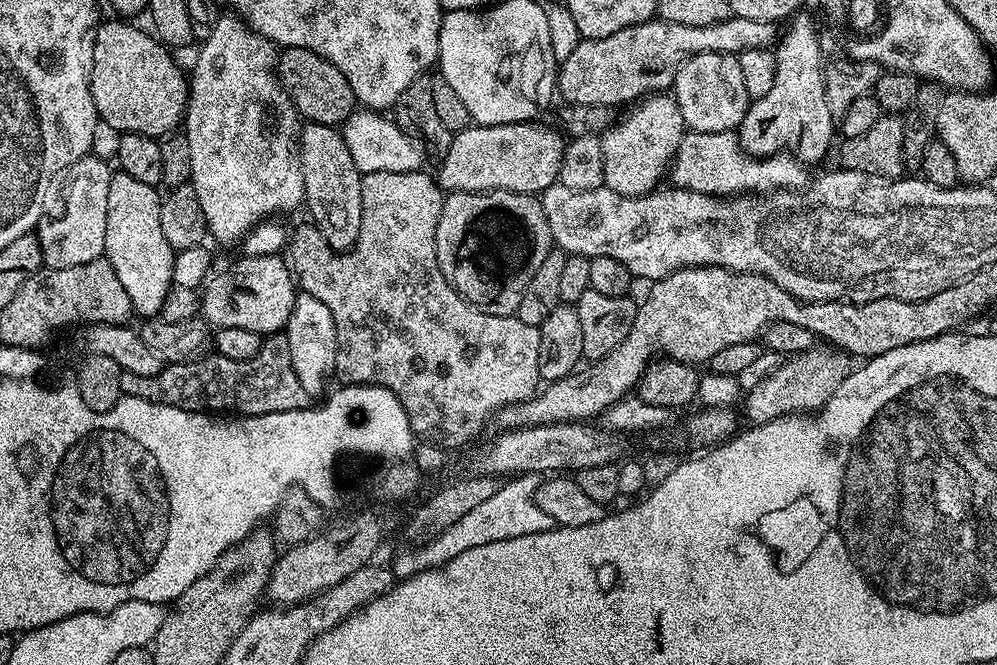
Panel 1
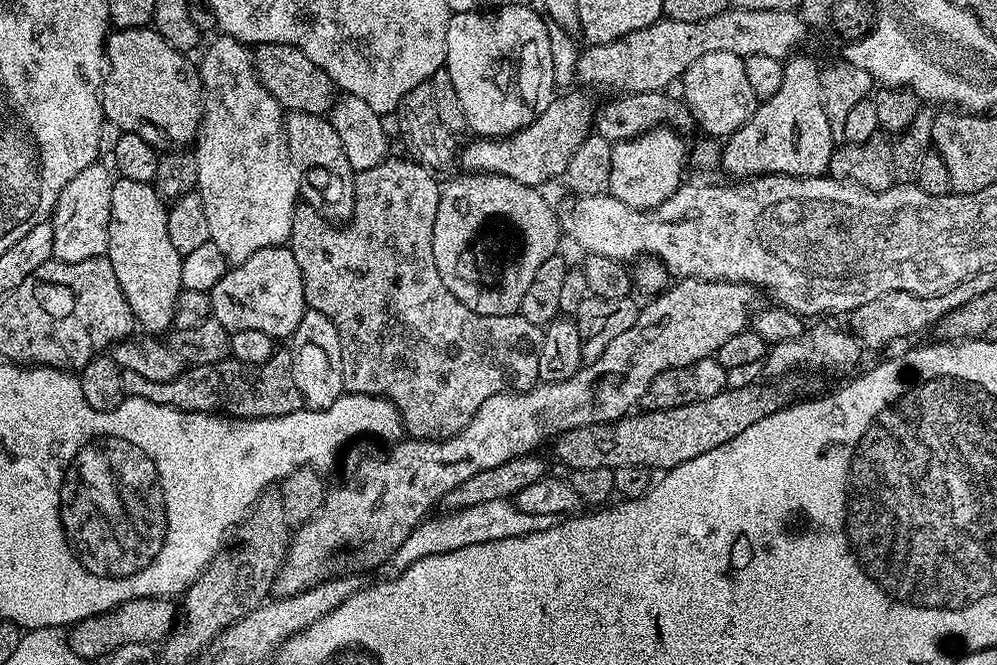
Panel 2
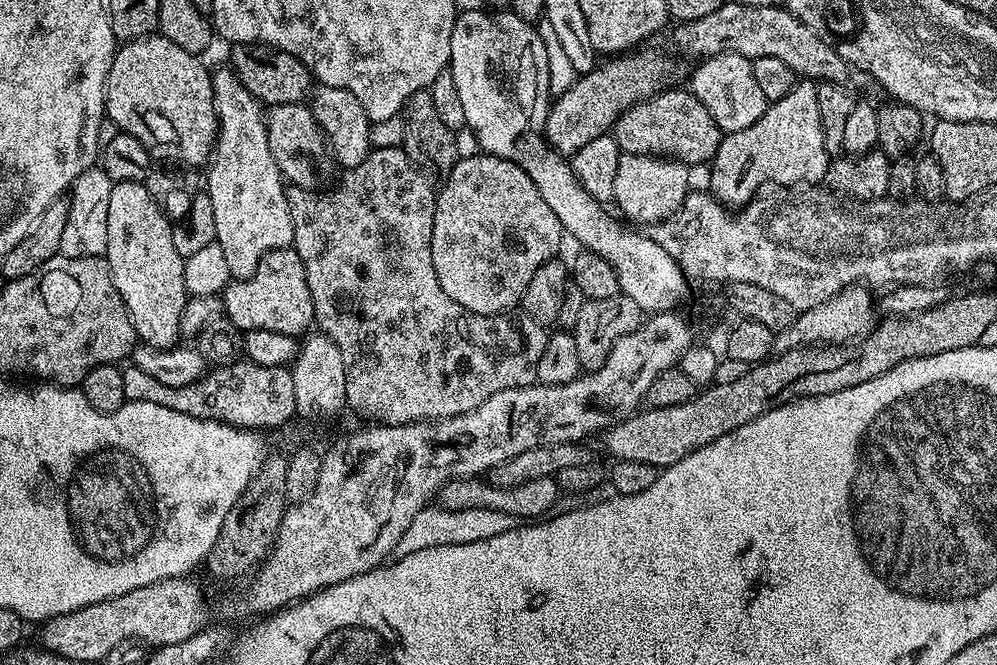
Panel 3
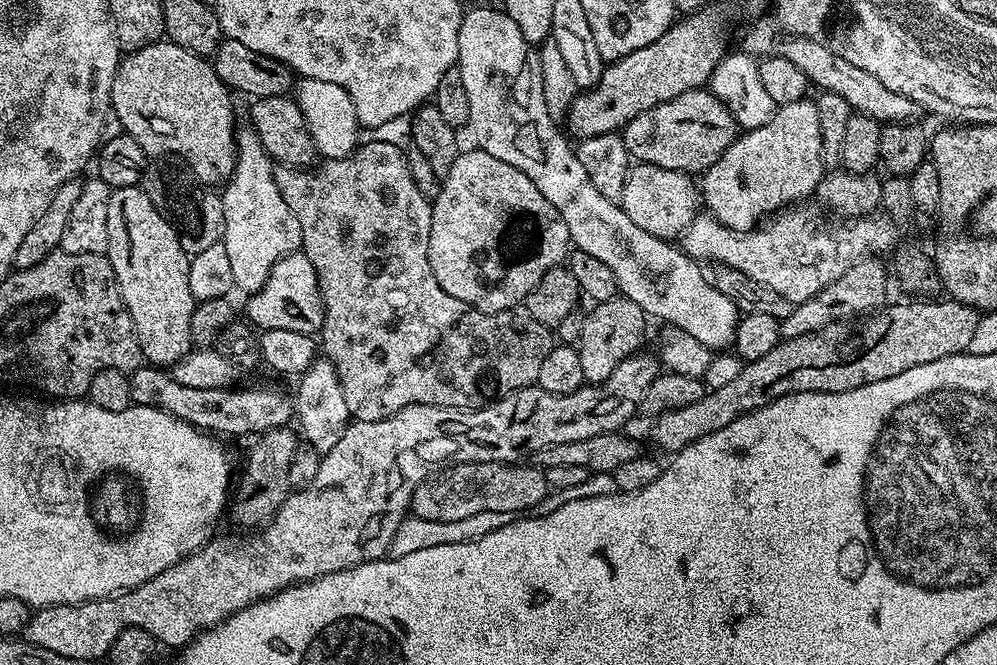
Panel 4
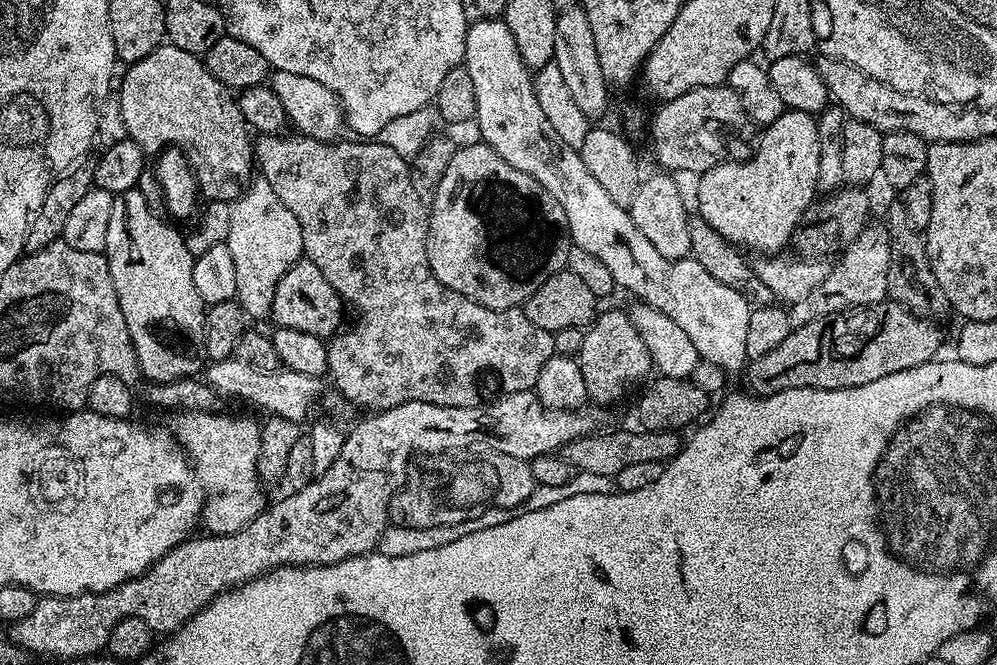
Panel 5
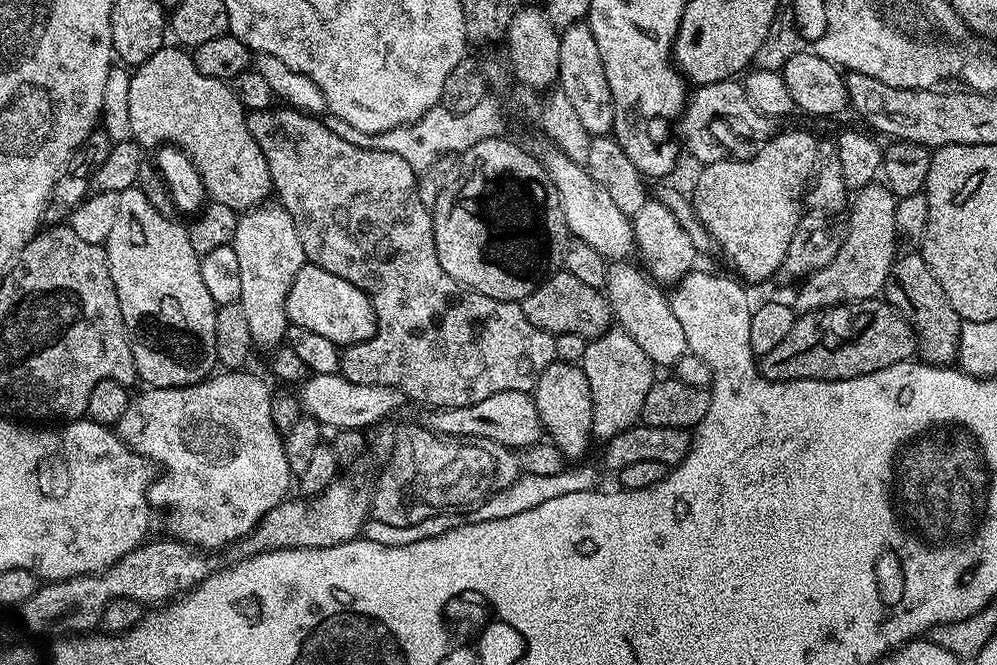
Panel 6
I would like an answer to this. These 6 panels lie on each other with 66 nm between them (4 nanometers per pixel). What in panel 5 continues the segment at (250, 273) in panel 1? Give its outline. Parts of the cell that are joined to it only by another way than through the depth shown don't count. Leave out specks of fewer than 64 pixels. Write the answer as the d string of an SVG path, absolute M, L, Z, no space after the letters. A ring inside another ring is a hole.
M301 258L297 264L290 266L290 270L286 270L286 274L282 274L274 290L270 316L271 319L276 319L275 323L279 327L306 330L306 334L331 338L341 331L345 323L344 308L346 312L346 304L341 293L336 292L334 286L326 282L326 278L322 278L322 270L318 270L314 262Z

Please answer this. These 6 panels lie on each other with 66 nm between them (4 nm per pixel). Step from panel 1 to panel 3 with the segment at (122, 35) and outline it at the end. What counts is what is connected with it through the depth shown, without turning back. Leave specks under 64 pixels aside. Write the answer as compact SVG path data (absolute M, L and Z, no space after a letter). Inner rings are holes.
M159 34L143 36L137 40L121 43L117 47L116 57L112 59L112 65L108 71L108 84L104 88L104 111L107 119L113 120L119 131L138 138L138 142L142 142L142 146L146 146L148 153L157 161L172 159L181 160L184 164L207 165L216 147L216 131L220 123L216 117L216 102L214 100L214 90L212 89L212 72L209 69L204 69L204 64L200 60L203 59L197 53L182 50L182 46L174 46L174 42L170 42L165 36Z

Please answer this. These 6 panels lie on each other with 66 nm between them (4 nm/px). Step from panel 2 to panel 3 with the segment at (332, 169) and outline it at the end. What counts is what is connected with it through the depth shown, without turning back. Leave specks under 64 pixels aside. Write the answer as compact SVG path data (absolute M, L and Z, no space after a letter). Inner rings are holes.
M307 103L273 104L267 109L264 121L270 154L274 154L274 162L289 185L324 190L333 183L334 159L328 141L324 139L324 132Z

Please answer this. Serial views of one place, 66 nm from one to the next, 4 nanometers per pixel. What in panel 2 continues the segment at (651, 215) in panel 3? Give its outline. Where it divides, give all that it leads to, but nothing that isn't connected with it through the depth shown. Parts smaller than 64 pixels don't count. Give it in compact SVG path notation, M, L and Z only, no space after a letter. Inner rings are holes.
M661 126L651 128L633 140L612 145L608 183L611 196L618 198L618 202L626 202L626 206L642 209L666 202L682 183L680 175L684 172L684 160L686 164L686 148L684 152L684 140L680 136L683 135L679 131Z

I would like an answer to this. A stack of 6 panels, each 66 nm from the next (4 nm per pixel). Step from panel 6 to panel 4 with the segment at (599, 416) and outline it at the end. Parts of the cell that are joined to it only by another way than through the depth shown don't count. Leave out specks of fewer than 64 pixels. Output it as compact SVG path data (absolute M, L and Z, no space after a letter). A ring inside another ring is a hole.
M619 294L601 304L593 303L591 307L592 313L589 311L582 322L578 351L582 358L584 379L589 385L594 385L610 378L610 374L614 374L616 367L628 356L635 356L641 351L646 317L637 304Z

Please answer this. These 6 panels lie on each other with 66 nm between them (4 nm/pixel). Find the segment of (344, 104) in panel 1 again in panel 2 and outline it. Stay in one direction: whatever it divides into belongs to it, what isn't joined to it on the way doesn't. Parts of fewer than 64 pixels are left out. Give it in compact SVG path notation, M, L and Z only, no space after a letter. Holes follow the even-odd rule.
M258 44L251 53L256 77L288 112L305 112L315 116L331 113L332 105L338 99L338 89L324 71L302 54L302 50L289 44Z

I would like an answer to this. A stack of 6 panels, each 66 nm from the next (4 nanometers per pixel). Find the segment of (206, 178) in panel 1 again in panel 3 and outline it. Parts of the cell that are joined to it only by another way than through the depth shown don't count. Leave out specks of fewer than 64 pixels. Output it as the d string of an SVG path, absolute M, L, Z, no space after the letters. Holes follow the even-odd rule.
M228 66L212 72L212 89L216 102L216 117L220 125L216 131L216 147L206 168L206 191L210 206L214 206L215 241L218 246L222 246L222 251L226 254L232 278L245 280L250 278L250 274L254 274L254 270L258 270L258 262L263 256L291 245L292 215L288 209L286 181L274 162L274 154L270 154L270 142L264 121L265 105L256 100L250 90L246 90L246 86Z

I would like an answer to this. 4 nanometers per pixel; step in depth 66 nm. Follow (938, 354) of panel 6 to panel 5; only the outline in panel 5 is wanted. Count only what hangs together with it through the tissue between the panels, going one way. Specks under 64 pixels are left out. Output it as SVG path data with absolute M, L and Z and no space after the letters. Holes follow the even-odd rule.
M896 200L889 206L884 224L891 246L890 264L887 267L887 297L923 319L941 319L940 316L948 314L951 307L933 270L930 269L923 237L910 222L903 201Z

